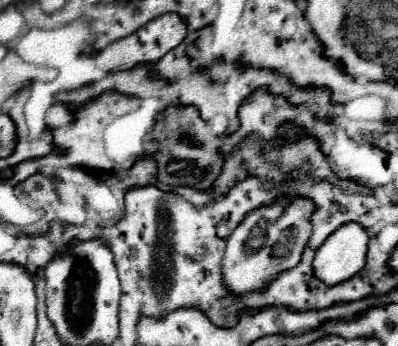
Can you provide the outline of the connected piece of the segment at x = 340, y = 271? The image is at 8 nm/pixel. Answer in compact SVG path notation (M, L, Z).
M359 223L339 227L315 253L315 277L329 287L355 277L365 267L367 243L369 235Z

